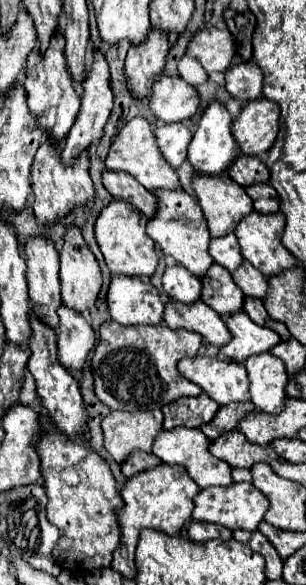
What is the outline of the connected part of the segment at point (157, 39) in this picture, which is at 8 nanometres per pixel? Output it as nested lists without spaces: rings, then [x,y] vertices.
[[[150,29],[148,37],[140,45],[128,49],[126,79],[128,91],[134,97],[146,97],[150,93],[152,79],[162,73],[168,51],[170,51],[168,35],[156,29]]]

